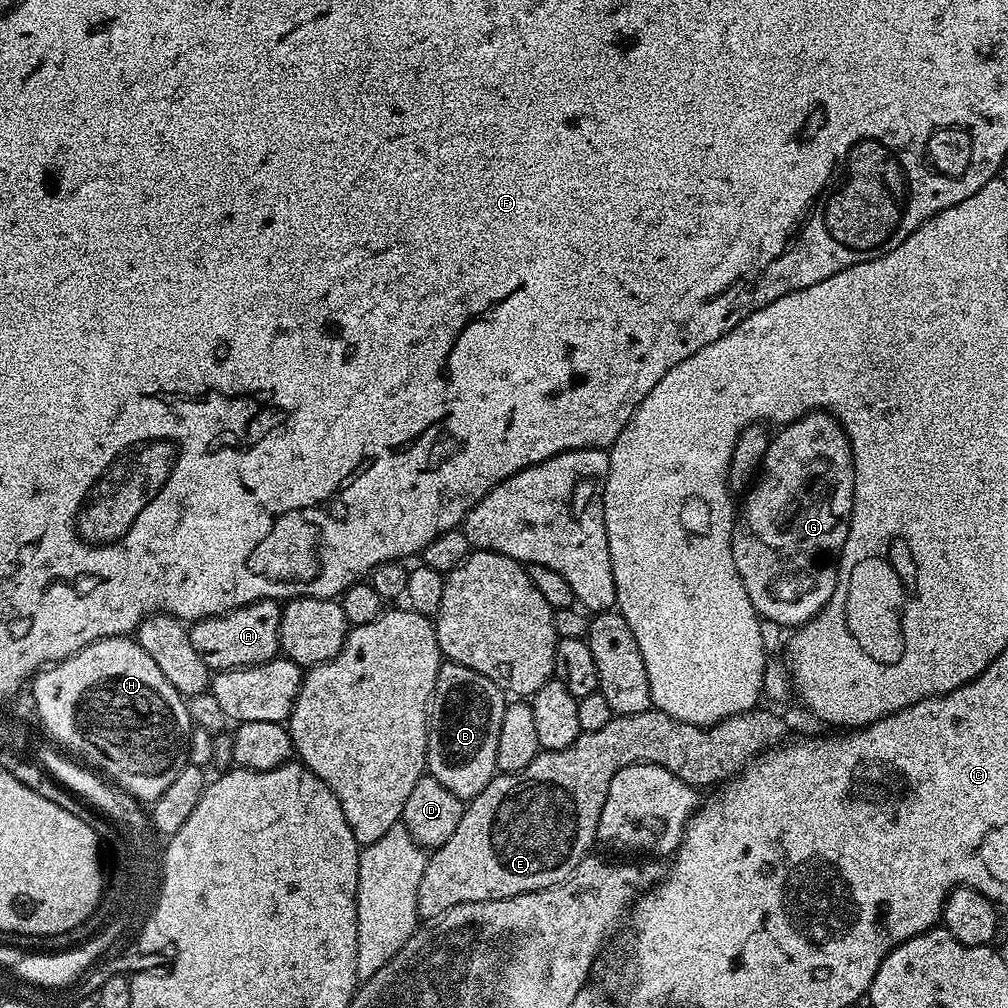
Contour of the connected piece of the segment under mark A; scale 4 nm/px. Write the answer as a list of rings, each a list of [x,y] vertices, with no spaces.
[[[259,600],[217,616],[197,620],[188,628],[194,651],[210,670],[225,672],[231,668],[249,668],[277,659],[280,652],[281,601]]]

